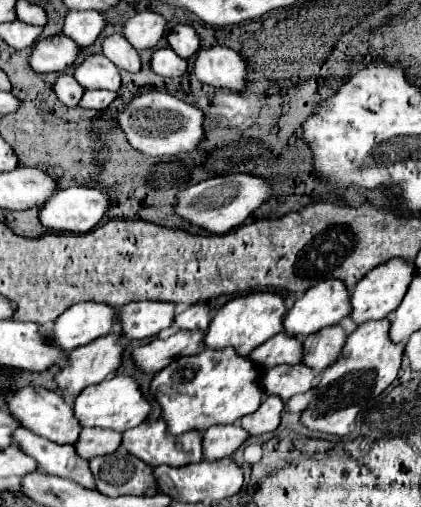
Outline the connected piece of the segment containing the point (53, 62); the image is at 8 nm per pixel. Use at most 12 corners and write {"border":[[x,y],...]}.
{"border":[[64,33],[34,45],[30,65],[38,73],[62,73],[80,47]]}

